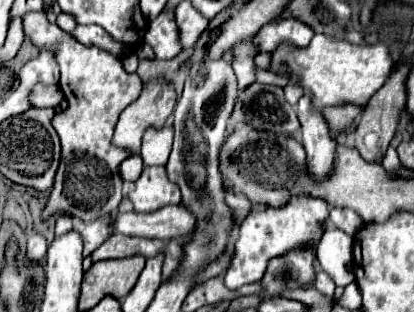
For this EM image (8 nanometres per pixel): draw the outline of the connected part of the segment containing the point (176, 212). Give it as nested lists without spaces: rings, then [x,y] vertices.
[[[168,205],[154,213],[120,213],[114,231],[148,239],[184,239],[194,233],[196,217],[184,205]]]

